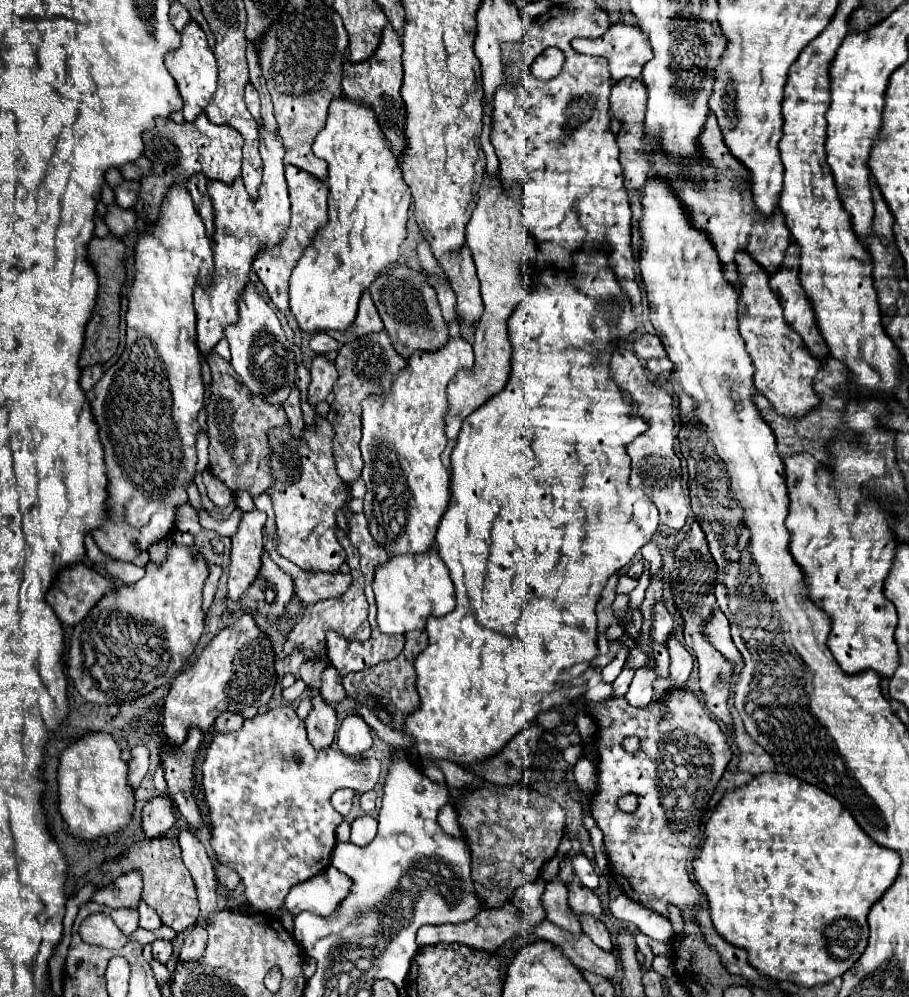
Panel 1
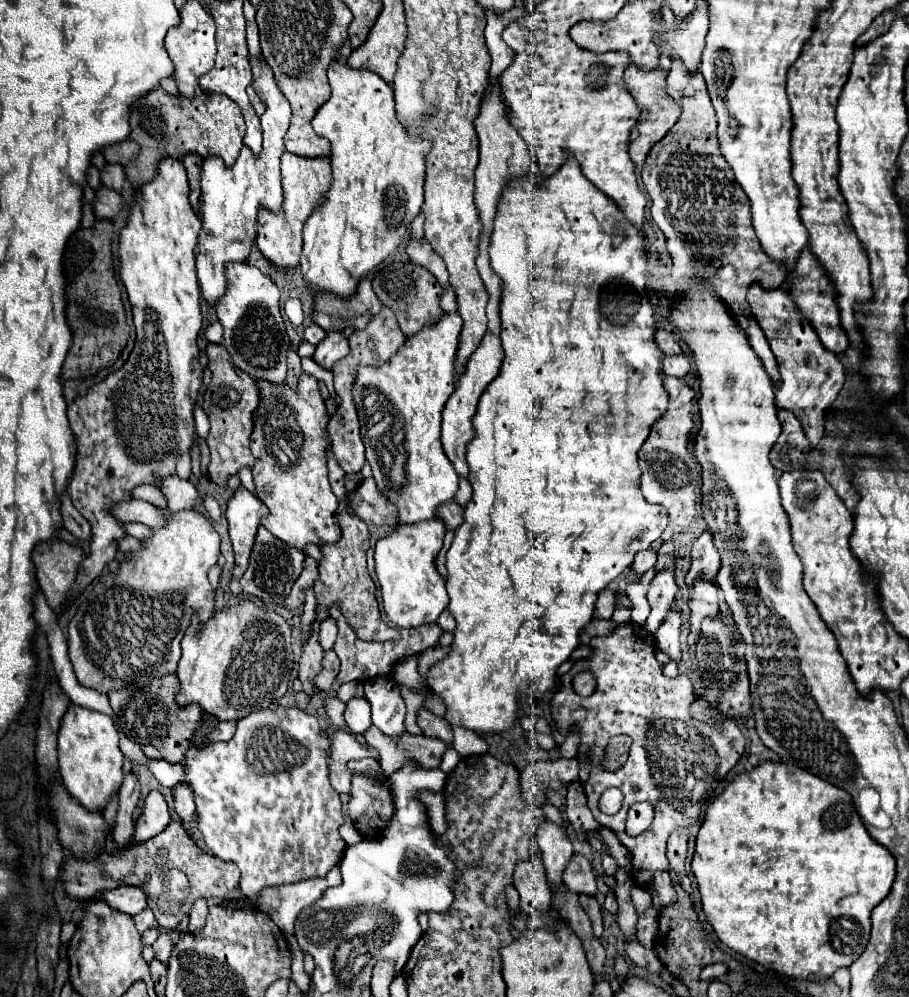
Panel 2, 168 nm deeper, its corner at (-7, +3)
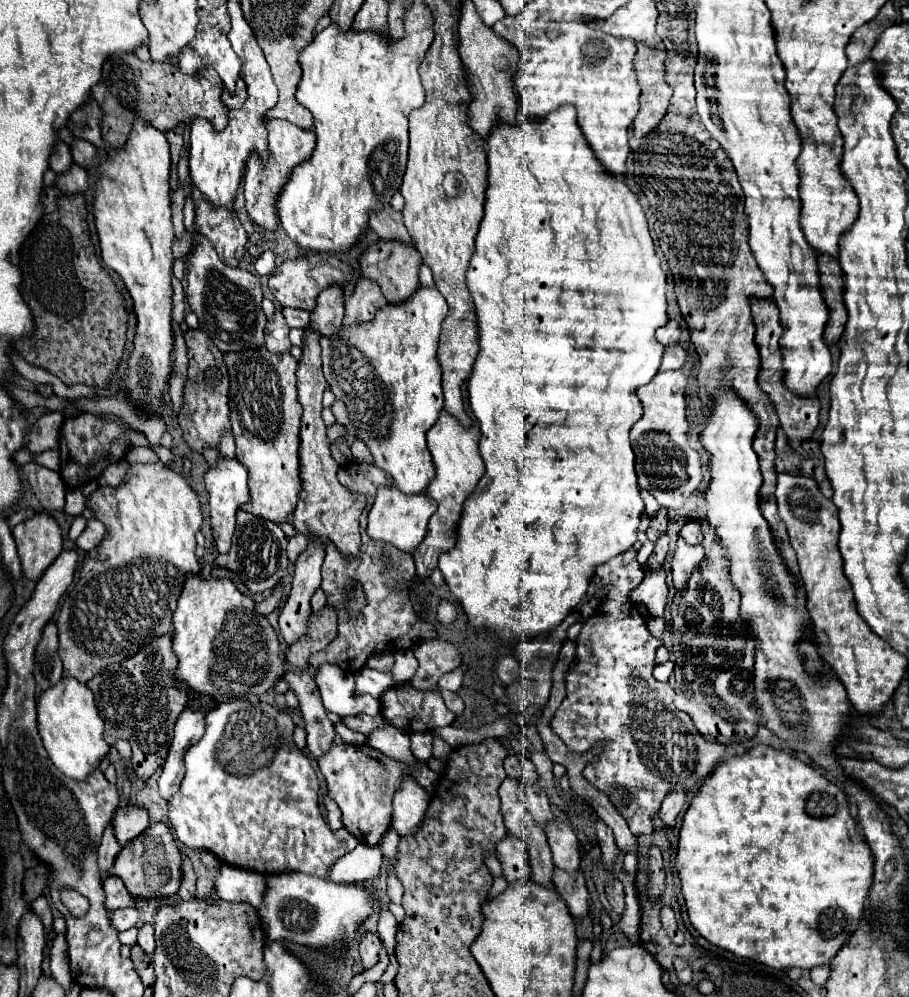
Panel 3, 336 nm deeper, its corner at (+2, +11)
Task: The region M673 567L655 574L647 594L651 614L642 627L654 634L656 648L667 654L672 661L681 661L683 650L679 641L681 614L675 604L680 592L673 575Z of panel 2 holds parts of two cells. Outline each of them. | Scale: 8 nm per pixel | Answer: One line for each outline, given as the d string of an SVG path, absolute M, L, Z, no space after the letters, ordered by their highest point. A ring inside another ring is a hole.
M670 567L656 573L655 578L650 583L651 587L646 593L647 600L651 606L651 614L642 627L649 630L649 633L657 633L679 595L675 595L677 591L680 592L680 589L675 582L673 570L674 568Z
M674 603L671 606L669 615L662 622L657 633L654 633L656 639L656 648L667 654L672 661L681 661L683 657L683 650L681 650L681 643L679 641L681 626L680 607Z

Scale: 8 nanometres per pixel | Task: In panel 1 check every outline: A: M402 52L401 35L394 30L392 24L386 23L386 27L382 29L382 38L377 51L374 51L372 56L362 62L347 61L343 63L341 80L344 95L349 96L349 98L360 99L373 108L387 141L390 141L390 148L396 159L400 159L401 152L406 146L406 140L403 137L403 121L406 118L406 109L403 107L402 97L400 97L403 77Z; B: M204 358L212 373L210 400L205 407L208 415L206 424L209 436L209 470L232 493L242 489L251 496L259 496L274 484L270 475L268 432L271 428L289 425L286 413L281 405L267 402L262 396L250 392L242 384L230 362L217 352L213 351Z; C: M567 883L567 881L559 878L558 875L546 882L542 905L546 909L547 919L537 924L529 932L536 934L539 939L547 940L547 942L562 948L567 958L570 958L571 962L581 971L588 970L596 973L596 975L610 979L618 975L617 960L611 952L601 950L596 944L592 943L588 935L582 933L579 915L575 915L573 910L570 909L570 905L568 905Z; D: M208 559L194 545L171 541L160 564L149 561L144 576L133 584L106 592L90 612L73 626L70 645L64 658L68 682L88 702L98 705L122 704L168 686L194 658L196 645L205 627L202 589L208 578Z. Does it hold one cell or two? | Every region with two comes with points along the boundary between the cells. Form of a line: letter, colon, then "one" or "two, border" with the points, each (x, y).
A: one
B: one
C: two, border (547, 919), (572, 933), (581, 933)
D: one

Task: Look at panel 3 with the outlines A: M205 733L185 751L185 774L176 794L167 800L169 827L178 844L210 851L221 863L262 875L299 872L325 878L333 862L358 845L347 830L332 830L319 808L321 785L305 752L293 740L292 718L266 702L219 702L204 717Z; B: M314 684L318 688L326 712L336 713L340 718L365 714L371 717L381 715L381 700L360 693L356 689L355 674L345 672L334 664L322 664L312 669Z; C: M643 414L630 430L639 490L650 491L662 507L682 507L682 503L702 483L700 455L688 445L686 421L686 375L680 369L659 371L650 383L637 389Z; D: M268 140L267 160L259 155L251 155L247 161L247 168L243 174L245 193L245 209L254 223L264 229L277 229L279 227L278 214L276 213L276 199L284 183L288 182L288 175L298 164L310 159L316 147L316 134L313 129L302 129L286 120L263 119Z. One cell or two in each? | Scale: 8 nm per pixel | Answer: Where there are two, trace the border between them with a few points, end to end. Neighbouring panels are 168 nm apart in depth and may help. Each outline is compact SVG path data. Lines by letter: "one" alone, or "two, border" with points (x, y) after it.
A: one
B: one
C: one
D: one

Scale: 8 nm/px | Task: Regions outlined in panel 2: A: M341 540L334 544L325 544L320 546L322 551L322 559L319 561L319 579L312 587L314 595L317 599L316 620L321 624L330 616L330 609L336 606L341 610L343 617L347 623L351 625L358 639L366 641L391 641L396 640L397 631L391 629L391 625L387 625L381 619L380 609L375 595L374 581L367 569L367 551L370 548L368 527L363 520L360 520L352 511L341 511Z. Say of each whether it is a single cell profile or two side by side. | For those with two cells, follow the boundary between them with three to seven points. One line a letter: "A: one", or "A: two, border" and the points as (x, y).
A: one

